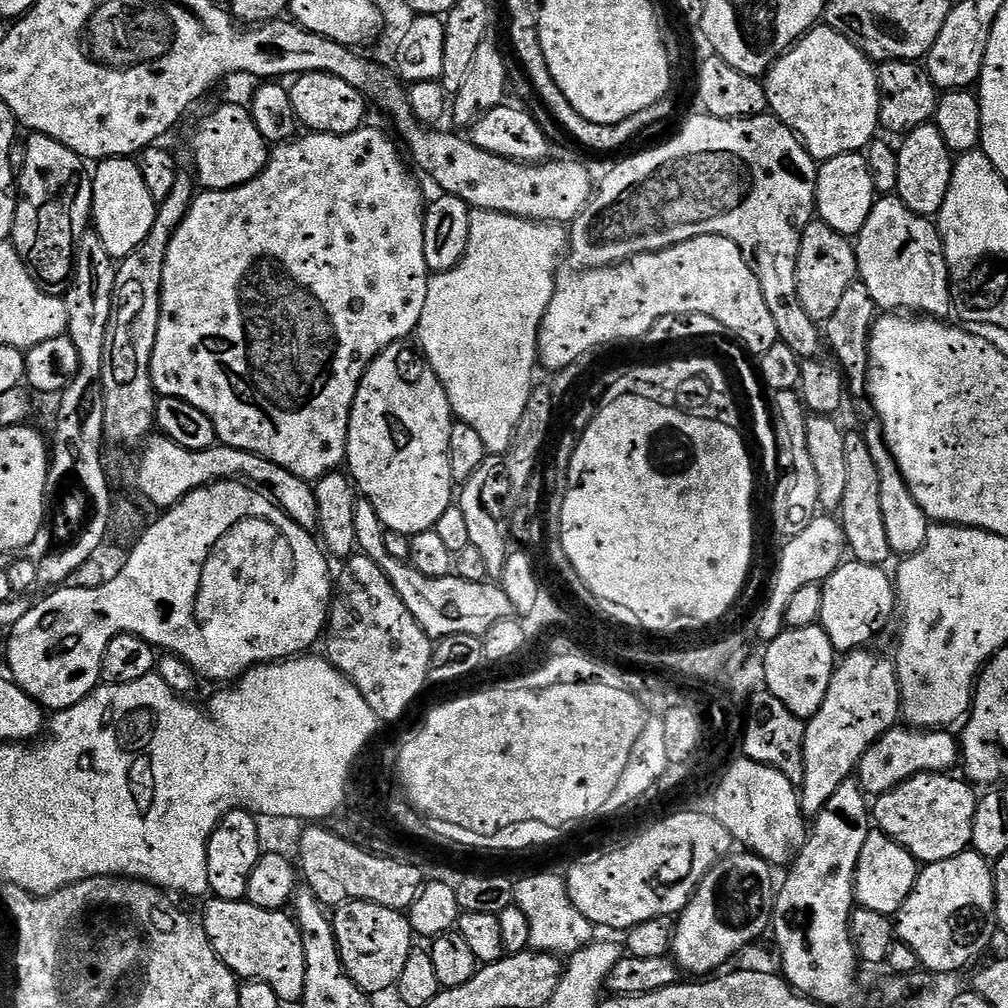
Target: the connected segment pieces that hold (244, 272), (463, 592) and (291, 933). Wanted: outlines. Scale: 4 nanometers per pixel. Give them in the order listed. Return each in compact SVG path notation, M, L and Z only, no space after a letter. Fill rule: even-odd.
M362 126L357 132L345 136L314 131L309 131L306 136L297 135L287 144L275 145L268 157L268 165L250 182L221 192L201 191L170 238L162 270L158 338L154 338L154 354L150 358L152 387L160 396L182 398L182 402L198 406L198 410L214 422L217 441L223 447L258 454L309 482L321 480L345 463L352 403L364 371L390 345L407 341L407 336L415 333L422 318L422 306L426 306L430 279L424 253L426 199L415 178L408 173L409 165L400 161L401 149L397 141L392 141L376 128L368 127Z
M357 499L354 526L359 551L370 557L390 578L391 585L398 591L399 597L406 603L406 608L414 615L415 621L422 626L430 640L439 642L454 634L470 634L482 638L498 621L515 617L514 606L508 594L497 583L488 580L464 580L455 574L432 579L407 561L390 556L383 538L385 528L368 500Z
M209 899L202 927L216 957L241 981L265 983L281 1002L303 1001L306 986L306 950L295 919L287 911L262 910L242 900Z

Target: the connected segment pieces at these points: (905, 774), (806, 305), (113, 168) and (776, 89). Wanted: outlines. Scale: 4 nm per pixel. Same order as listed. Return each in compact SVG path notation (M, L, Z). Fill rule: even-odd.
M897 726L890 729L886 734L882 734L872 743L858 765L858 783L865 793L879 794L889 792L892 788L897 788L903 780L908 780L911 776L917 776L920 772L934 772L937 774L947 773L952 767L957 767L962 753L958 747L958 740L955 735L951 736L948 730L917 730L911 726Z
M819 218L803 225L798 246L796 281L798 302L802 302L802 310L806 310L812 320L827 322L842 303L842 294L846 294L846 290L857 276L856 250L849 237L835 232Z
M117 158L114 160L101 160L95 165L91 173L92 178L92 210L91 223L96 223L96 236L100 244L115 258L129 256L136 247L150 234L150 226L154 226L158 201L152 197L150 190L146 190L146 182L142 178L139 163L132 158Z
M817 26L803 36L797 44L792 45L775 64L768 70L768 75L763 81L764 89L768 91L768 107L771 115L777 116L787 128L794 132L799 138L804 149L812 155L813 160L823 162L830 158L838 158L847 152L863 153L873 140L877 139L878 129L881 127L880 122L880 78L877 69L874 67L873 61L861 52L860 47L852 44L842 34L838 34L833 28L827 26Z

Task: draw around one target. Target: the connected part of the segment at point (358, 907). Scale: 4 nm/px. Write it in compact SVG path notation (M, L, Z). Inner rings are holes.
M350 900L339 905L330 919L345 974L369 994L387 988L395 989L398 978L402 978L406 958L410 958L414 947L414 933L407 915L374 902Z

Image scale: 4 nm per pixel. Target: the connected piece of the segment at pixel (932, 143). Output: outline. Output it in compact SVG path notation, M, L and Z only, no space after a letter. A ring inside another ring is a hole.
M933 123L920 125L903 137L902 146L897 149L898 186L896 194L904 205L919 216L933 217L940 211L949 189L954 163L952 153Z

